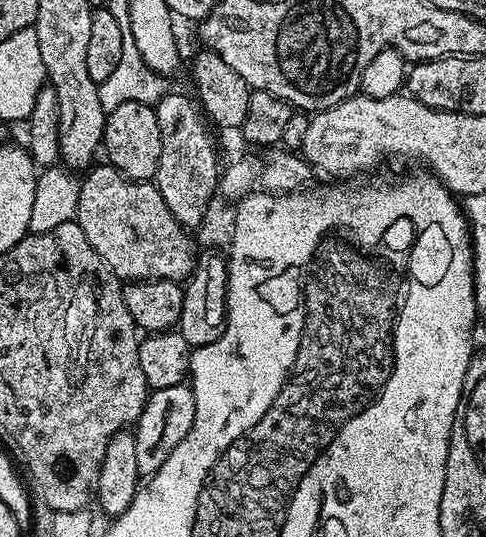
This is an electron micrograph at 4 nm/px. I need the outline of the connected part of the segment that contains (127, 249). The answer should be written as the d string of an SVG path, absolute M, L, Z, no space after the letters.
M108 164L94 165L79 182L79 204L75 220L83 228L83 236L91 240L91 248L99 252L99 256L122 280L144 280L146 278L162 278L172 282L188 279L195 265L195 249L190 231L171 216L171 208L163 204L163 196L159 196L156 185L152 181L136 182L125 178L113 166Z

